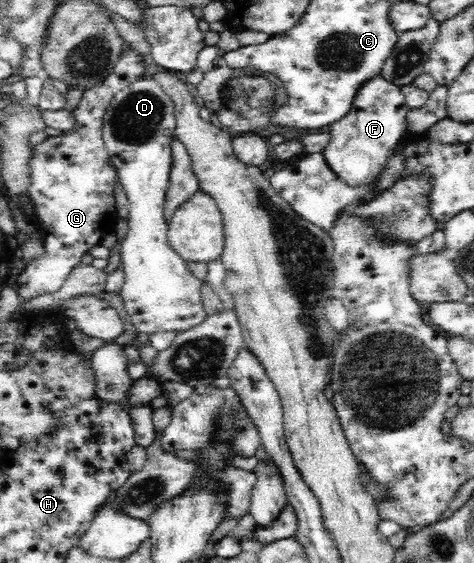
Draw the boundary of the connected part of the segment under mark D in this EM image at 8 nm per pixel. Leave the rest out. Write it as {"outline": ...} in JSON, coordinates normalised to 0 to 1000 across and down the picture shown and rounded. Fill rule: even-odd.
{"outline":[[[300,135],[268,156],[241,167],[215,215],[215,245],[232,274],[232,286],[245,298],[249,320],[259,329],[274,359],[272,384],[266,389],[272,409],[249,435],[264,488],[264,501],[251,522],[283,581],[289,588],[312,595],[338,588],[378,590],[405,584],[409,577],[426,574],[437,561],[422,519],[428,503],[395,476],[395,464],[359,439],[352,426],[357,394],[346,389],[344,368],[363,297],[359,250],[373,238],[369,206],[369,187],[361,172],[323,137]]]}

